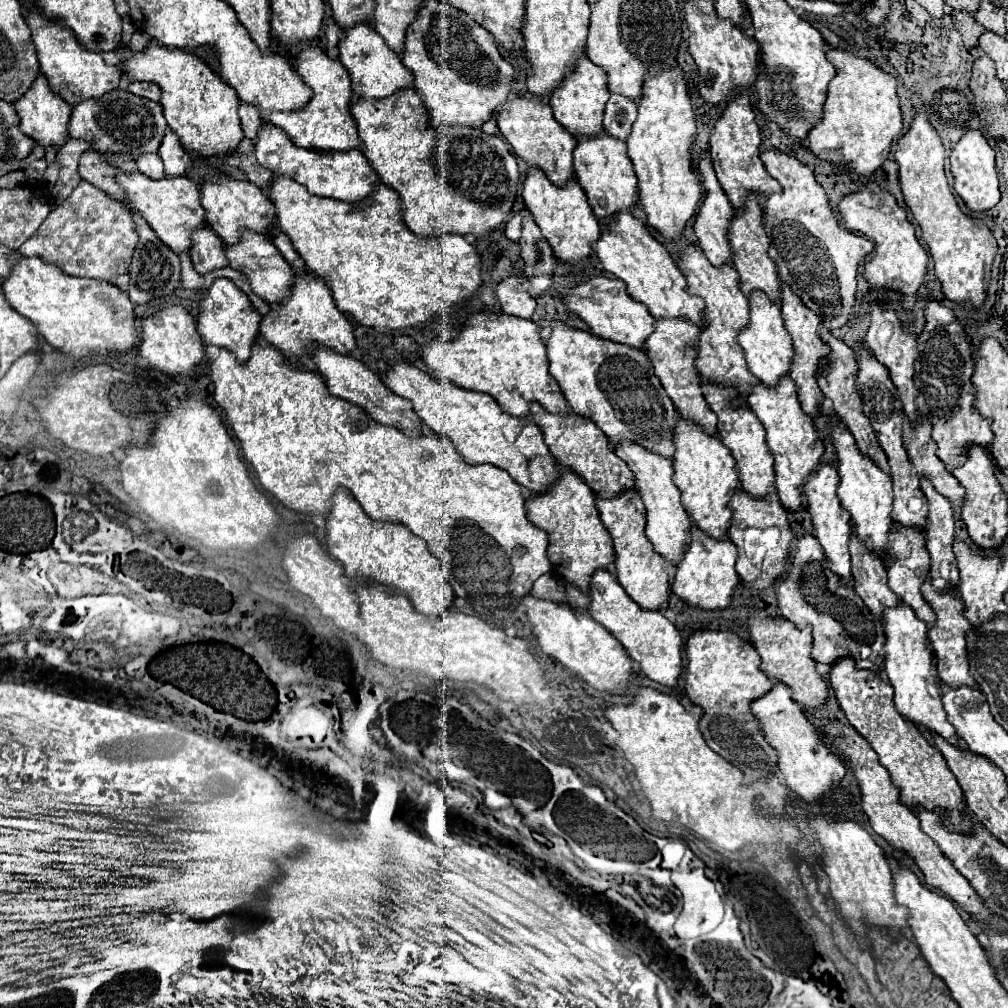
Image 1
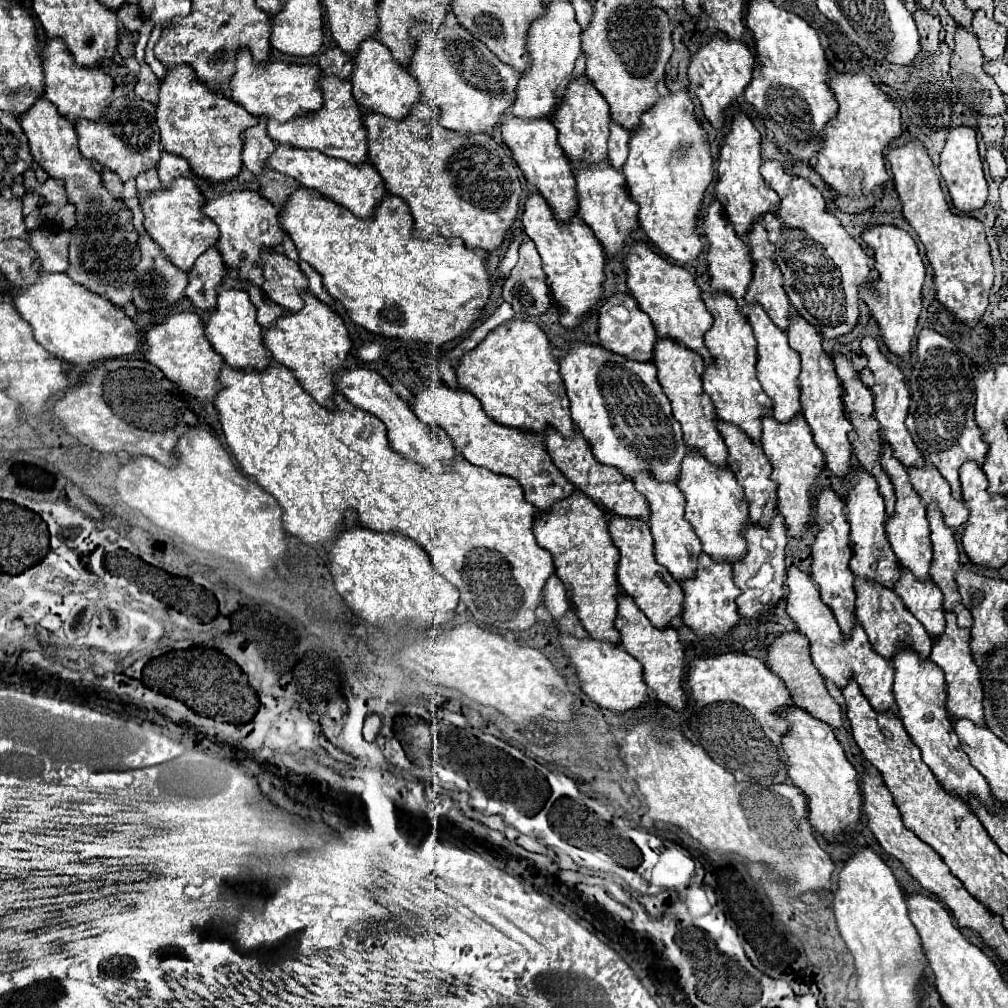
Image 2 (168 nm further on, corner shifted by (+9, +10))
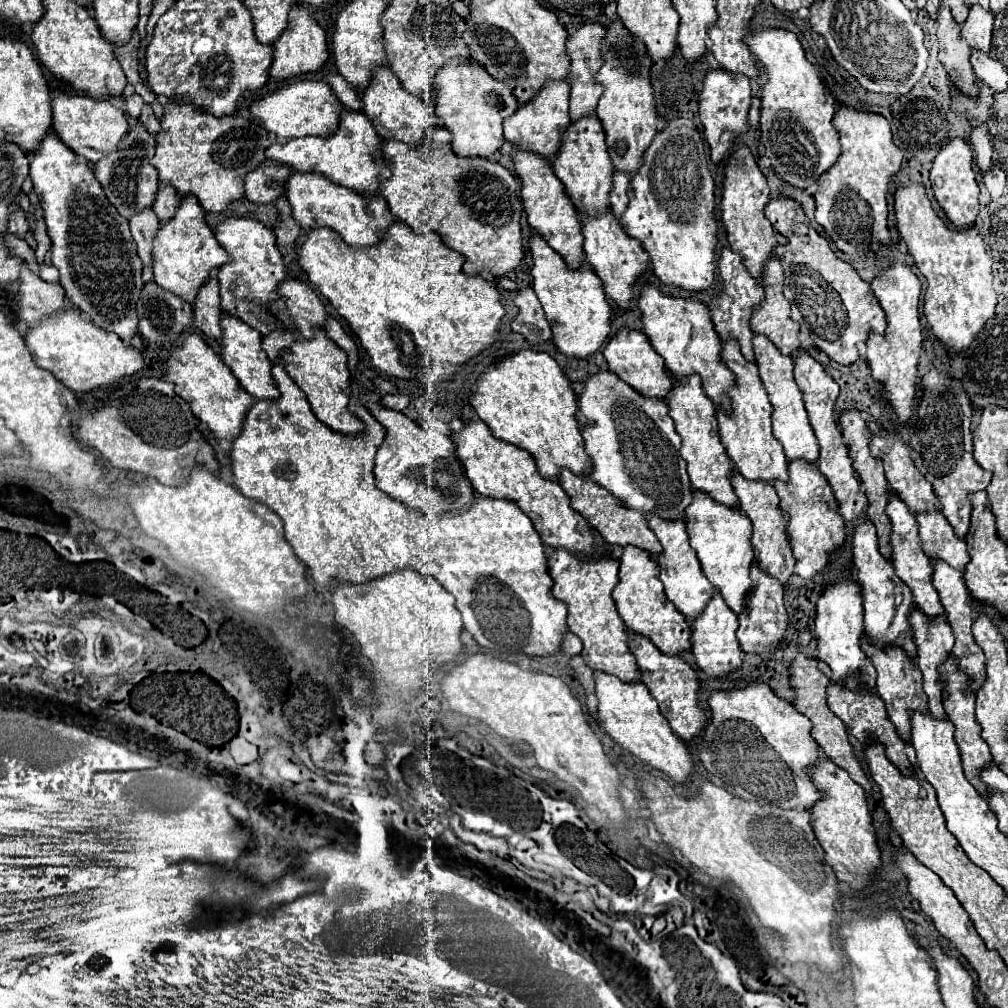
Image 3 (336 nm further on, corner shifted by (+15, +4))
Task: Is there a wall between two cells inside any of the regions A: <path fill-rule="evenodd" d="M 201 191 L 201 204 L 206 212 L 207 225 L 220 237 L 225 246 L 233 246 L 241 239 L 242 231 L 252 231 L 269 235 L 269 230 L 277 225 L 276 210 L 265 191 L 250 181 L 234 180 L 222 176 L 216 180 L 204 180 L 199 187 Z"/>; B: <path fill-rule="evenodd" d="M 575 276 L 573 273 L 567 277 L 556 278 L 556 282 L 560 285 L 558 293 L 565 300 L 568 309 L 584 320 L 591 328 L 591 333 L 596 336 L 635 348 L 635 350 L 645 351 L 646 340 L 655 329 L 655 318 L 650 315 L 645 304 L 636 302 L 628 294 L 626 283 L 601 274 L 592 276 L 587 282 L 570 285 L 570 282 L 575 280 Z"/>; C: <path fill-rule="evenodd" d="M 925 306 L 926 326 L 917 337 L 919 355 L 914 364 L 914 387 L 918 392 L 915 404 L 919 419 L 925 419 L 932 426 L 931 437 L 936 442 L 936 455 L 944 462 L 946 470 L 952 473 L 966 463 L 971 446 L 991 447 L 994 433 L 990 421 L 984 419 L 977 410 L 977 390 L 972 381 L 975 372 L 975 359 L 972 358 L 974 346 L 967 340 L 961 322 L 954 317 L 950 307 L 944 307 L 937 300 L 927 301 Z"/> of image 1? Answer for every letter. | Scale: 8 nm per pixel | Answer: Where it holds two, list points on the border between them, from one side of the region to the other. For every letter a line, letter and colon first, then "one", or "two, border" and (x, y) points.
A: one
B: one
C: one

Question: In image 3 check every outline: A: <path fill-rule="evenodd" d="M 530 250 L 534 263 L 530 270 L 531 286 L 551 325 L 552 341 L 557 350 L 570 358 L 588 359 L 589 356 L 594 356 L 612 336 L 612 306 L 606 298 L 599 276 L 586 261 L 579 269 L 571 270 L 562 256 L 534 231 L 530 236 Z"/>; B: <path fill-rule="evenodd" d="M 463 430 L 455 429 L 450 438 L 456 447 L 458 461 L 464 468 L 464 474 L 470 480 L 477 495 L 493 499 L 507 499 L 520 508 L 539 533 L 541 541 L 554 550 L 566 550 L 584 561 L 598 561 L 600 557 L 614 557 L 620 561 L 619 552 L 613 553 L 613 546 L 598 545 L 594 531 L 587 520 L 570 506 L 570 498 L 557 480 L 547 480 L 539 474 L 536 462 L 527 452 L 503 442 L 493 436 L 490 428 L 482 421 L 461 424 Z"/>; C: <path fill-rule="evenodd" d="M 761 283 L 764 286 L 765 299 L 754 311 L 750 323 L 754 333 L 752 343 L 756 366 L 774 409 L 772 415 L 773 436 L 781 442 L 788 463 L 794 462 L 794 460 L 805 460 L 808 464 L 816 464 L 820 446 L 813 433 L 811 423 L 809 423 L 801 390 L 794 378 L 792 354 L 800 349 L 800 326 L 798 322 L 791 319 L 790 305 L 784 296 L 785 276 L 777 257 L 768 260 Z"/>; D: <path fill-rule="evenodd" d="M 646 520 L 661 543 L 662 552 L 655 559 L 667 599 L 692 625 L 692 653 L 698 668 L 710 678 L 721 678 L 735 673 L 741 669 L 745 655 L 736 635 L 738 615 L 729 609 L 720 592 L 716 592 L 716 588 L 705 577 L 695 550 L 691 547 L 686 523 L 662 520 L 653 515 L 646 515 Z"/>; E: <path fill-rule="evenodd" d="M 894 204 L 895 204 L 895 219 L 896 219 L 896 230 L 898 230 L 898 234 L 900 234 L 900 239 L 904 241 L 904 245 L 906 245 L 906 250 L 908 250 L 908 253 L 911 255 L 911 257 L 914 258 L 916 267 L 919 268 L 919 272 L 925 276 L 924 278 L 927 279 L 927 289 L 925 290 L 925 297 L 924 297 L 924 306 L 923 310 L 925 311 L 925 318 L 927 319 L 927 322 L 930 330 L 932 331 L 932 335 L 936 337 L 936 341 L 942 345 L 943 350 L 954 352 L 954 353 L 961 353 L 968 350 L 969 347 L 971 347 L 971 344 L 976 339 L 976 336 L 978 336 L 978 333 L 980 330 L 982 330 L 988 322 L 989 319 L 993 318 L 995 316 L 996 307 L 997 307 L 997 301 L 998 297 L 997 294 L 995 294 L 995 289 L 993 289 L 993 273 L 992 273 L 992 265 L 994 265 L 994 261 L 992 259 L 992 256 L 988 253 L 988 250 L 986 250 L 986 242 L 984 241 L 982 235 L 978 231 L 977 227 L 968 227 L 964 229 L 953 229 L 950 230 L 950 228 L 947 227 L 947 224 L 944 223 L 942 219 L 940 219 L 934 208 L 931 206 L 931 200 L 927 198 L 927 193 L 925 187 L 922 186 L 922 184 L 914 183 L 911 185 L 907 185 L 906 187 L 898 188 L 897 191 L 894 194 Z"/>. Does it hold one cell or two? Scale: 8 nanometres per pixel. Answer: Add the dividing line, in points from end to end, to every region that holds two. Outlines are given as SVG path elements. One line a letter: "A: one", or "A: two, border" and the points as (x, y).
A: one
B: one
C: two, border (754, 334), (764, 335), (778, 351), (791, 356)
D: two, border (715, 591), (704, 607), (704, 610), (690, 623)
E: one

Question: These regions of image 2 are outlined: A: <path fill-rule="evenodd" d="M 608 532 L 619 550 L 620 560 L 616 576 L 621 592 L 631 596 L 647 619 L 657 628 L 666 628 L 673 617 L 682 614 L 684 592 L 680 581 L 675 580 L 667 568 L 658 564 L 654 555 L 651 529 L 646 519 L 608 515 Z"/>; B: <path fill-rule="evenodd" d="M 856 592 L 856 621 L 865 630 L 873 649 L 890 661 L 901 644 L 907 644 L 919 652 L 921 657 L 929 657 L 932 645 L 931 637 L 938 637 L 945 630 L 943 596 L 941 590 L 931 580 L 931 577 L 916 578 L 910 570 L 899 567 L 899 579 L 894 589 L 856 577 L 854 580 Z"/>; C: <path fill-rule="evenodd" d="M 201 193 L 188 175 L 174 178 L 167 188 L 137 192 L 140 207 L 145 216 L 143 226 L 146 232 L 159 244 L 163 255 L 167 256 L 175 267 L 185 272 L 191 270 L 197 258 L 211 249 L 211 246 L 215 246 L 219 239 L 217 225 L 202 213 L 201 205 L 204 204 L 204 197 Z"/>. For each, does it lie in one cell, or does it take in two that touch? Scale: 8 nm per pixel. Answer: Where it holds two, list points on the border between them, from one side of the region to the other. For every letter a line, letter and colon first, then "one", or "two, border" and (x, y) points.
A: one
B: two, border (894, 589), (902, 604), (923, 626), (930, 637)
C: one

